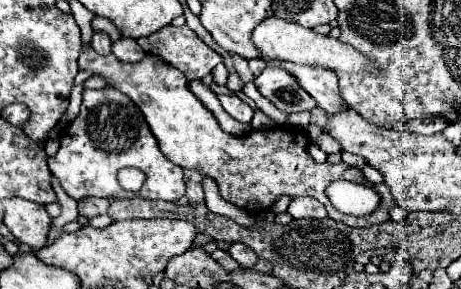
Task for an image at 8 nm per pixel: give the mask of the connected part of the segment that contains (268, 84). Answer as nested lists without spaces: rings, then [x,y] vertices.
[[[265,67],[259,77],[255,77],[255,87],[263,97],[267,97],[275,107],[285,113],[311,111],[317,101],[295,81],[291,73],[277,67]]]

